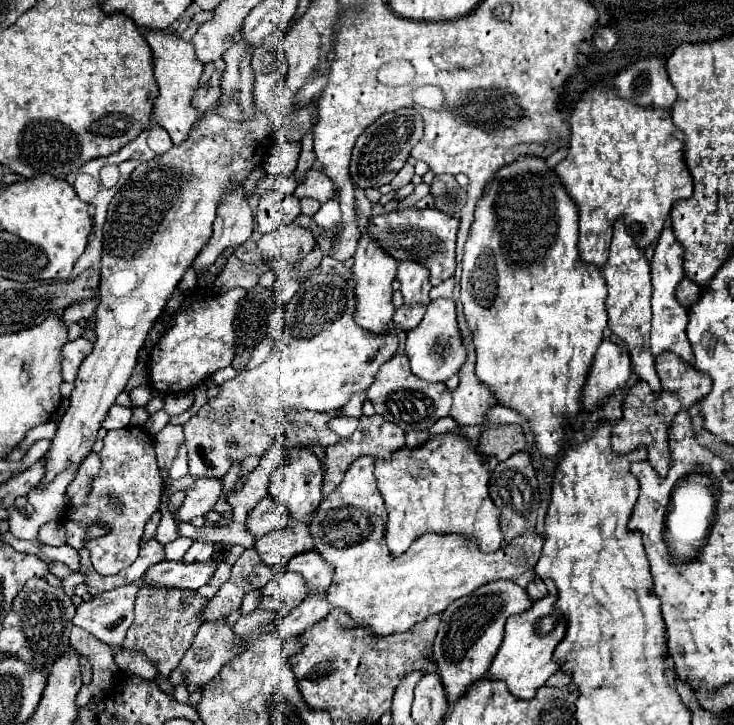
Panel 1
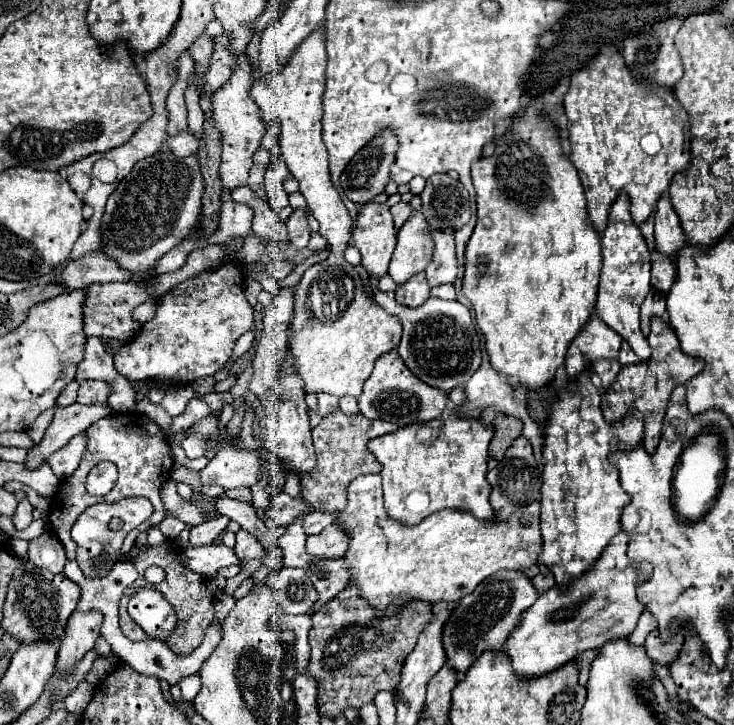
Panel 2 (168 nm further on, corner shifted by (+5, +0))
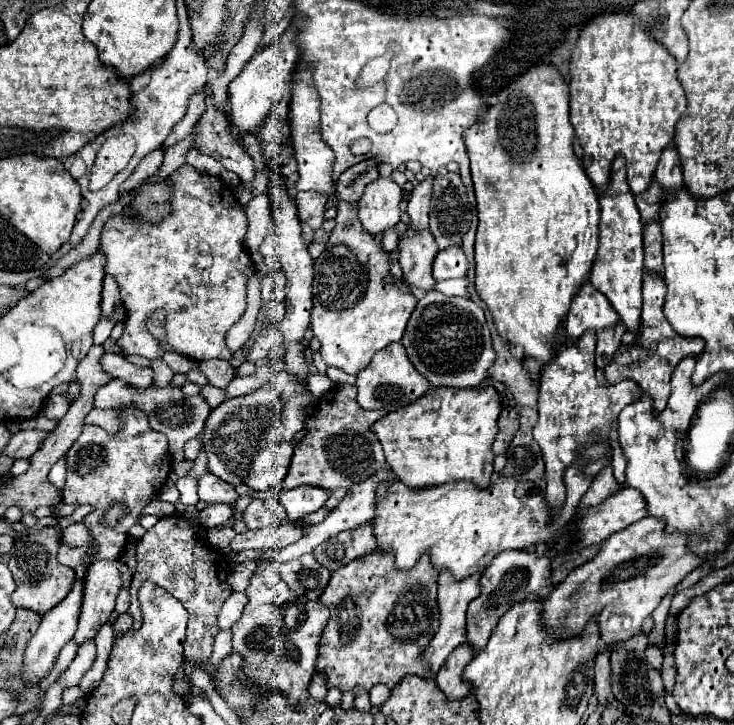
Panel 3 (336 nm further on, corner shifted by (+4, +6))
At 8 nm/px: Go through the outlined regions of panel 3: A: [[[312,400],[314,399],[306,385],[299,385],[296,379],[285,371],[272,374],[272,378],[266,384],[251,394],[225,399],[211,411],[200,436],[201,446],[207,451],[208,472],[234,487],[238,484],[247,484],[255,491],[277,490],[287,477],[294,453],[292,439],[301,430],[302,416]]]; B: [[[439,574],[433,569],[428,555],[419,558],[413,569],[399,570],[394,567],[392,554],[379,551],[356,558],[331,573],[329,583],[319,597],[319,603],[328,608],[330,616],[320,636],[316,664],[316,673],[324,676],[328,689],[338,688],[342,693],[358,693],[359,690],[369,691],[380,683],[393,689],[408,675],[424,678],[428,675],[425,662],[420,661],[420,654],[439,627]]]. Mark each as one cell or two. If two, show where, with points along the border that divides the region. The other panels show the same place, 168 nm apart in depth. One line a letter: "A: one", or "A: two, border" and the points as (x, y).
A: one
B: one

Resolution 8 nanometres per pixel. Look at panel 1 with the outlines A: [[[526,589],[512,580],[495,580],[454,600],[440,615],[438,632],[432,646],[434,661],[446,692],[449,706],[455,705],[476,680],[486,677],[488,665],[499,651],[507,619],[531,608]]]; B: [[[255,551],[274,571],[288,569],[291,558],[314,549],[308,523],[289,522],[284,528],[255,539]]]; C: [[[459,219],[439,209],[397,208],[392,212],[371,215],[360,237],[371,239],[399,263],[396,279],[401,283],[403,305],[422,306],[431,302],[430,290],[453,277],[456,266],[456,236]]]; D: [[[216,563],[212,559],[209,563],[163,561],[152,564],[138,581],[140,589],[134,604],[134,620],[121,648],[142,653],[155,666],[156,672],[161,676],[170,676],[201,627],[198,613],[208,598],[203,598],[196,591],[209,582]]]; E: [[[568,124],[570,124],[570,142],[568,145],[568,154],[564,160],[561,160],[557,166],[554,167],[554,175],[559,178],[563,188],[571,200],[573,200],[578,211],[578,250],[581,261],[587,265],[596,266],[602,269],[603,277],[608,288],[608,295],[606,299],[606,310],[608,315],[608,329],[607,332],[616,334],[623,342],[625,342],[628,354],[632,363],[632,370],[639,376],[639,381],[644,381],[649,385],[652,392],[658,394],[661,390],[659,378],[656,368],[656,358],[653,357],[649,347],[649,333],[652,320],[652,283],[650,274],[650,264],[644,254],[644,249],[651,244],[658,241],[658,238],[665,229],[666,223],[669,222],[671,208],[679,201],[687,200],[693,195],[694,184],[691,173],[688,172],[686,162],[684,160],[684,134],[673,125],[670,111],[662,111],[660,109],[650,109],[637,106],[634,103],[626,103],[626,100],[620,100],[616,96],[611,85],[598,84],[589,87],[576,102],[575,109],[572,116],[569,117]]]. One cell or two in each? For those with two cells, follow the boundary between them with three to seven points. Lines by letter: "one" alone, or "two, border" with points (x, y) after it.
A: one
B: one
C: two, border (399, 263), (406, 261), (419, 263), (427, 271), (428, 281), (431, 286)
D: two, border (140, 587), (146, 586), (154, 590), (195, 591)
E: two, border (643, 249), (628, 235), (620, 218), (613, 225), (607, 259), (602, 269)

